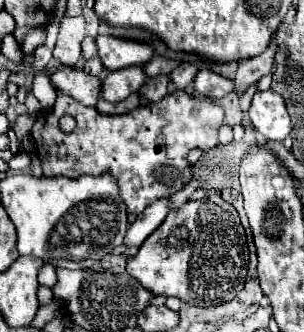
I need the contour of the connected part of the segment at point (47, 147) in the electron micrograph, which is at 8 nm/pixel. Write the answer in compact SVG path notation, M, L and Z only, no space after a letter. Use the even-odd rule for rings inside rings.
M174 91L158 103L140 105L124 115L102 115L94 107L78 105L78 101L70 101L70 97L58 93L50 113L38 113L32 127L32 141L46 177L100 175L108 169L118 179L128 211L140 215L152 201L182 189L192 177L186 153L196 147L214 147L222 123L224 111L220 105L206 97L188 95L186 91ZM62 115L76 119L78 125L72 133L60 129L58 119Z

